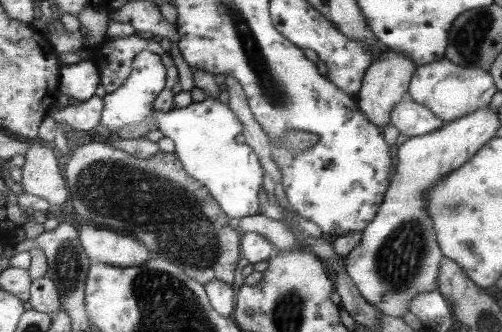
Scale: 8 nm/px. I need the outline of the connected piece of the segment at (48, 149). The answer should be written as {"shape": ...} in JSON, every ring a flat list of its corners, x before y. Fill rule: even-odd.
{"shape":[[29,141,27,165,23,167,23,187,31,195,45,197,51,205,67,209,65,201,71,195,67,175,61,171,59,151,51,143]]}

